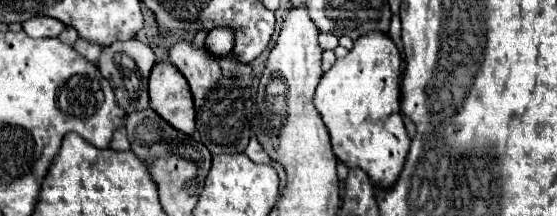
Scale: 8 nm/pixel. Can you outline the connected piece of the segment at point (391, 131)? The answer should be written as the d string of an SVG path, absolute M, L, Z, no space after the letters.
M370 33L354 41L352 51L344 59L338 59L328 73L324 73L314 95L316 111L326 123L332 141L332 151L336 153L336 157L348 169L366 171L366 175L374 185L378 183L378 187L386 187L386 189L390 189L398 181L398 175L404 167L410 149L410 137L400 117L400 87L398 87L400 67L402 67L402 59L392 39L382 33Z

